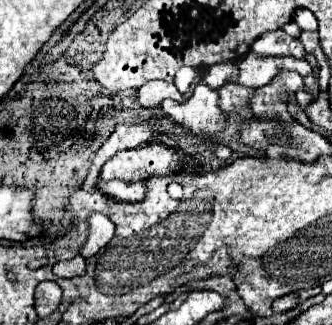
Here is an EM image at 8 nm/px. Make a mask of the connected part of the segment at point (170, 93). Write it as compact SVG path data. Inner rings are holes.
M202 73L196 77L196 81L190 85L190 89L180 95L174 83L148 81L148 83L144 83L144 85L138 89L138 101L140 101L142 107L148 107L148 109L160 105L160 101L164 101L164 99L172 99L172 101L176 101L176 103L184 103L184 101L190 99L190 95L192 95L192 91L194 91L194 87L196 87L198 83L202 83Z

